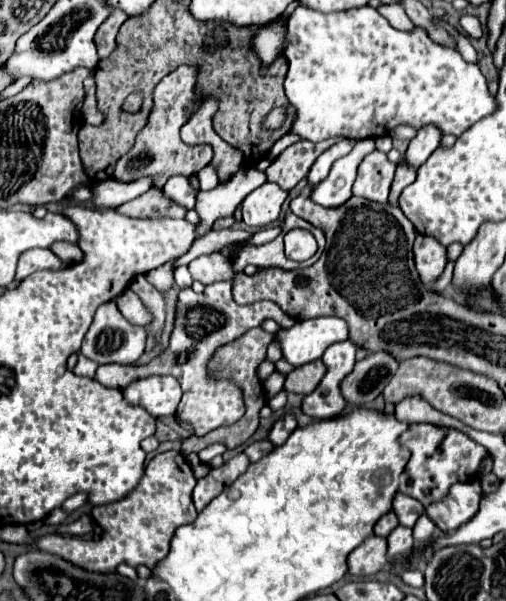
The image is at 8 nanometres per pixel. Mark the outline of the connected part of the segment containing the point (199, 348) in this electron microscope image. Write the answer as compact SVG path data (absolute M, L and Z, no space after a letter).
M212 283L204 289L204 293L196 295L192 289L182 289L178 297L178 311L176 311L176 327L170 337L168 349L152 359L146 367L124 367L124 365L100 365L96 371L96 379L106 387L124 389L138 377L146 375L174 375L182 385L182 401L176 411L178 421L190 421L194 425L196 435L206 435L218 427L232 425L244 415L244 399L240 387L232 379L216 379L208 373L208 361L212 359L214 351L226 343L232 343L236 337L242 337L248 329L260 327L266 319L274 319L284 329L294 325L290 315L270 301L260 301L252 305L238 305L232 299L232 283Z

